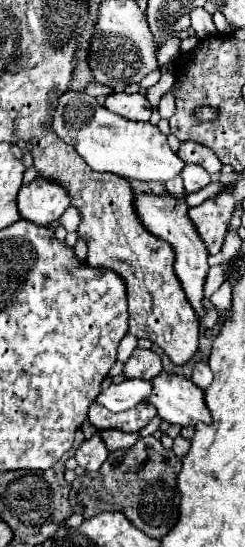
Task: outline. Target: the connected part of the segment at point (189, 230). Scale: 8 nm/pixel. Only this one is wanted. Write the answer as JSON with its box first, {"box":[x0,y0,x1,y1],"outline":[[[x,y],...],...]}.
{"box":[136,194,208,318],"outline":[[[136,194],[136,212],[142,220],[142,224],[146,224],[146,228],[158,238],[170,242],[174,246],[174,252],[176,252],[176,262],[174,262],[174,270],[176,270],[176,276],[178,280],[182,282],[182,288],[186,292],[186,298],[190,300],[192,308],[196,310],[196,316],[198,318],[204,318],[206,316],[206,308],[204,308],[204,280],[206,280],[206,274],[208,274],[208,248],[206,244],[202,242],[200,234],[198,234],[198,228],[194,226],[194,222],[190,220],[188,216],[188,206],[184,200],[176,200],[172,196],[146,196],[146,194]]]}

